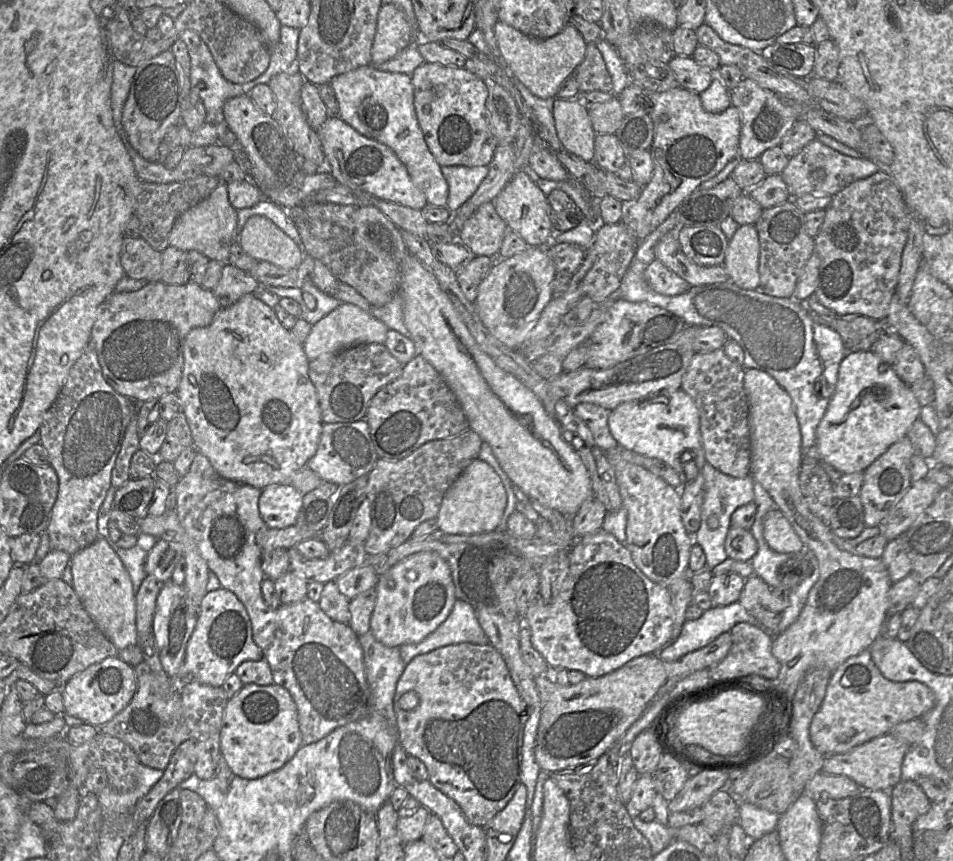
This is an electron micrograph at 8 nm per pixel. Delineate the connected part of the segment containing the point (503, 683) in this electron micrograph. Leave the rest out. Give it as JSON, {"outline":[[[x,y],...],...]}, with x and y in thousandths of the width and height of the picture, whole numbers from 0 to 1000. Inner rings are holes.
{"outline":[[[492,746],[472,748],[449,758],[434,763],[426,771],[419,786],[412,812],[414,827],[414,843],[418,863],[427,877],[434,878],[443,884],[448,893],[448,906],[465,922],[477,930],[484,938],[489,951],[495,958],[509,959],[524,942],[526,942],[541,920],[546,906],[546,886],[548,880],[548,865],[551,841],[557,829],[557,821],[546,808],[526,760],[515,748],[503,749]],[[428,803],[434,803],[440,810],[439,819],[429,826],[419,820],[419,811]]]}

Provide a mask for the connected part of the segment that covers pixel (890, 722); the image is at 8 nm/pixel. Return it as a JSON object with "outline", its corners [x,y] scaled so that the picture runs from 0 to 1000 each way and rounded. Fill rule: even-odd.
{"outline":[[[907,755],[873,780],[865,812],[850,841],[850,858],[864,878],[885,876],[933,851],[942,840],[966,834],[980,819],[981,807],[974,797],[963,791],[931,790],[919,775],[912,755]]]}

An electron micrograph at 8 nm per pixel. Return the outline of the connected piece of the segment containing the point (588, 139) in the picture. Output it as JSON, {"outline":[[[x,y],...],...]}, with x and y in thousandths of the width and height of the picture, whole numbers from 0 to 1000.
{"outline":[[[582,114],[580,135],[591,171],[614,187],[622,187],[625,153],[617,127],[602,115]]]}

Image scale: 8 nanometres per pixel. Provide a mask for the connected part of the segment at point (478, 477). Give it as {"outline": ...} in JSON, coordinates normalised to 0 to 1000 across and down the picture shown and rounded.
{"outline":[[[496,534],[466,575],[459,598],[460,614],[470,620],[497,621],[523,614],[532,585],[524,552],[509,535]]]}

